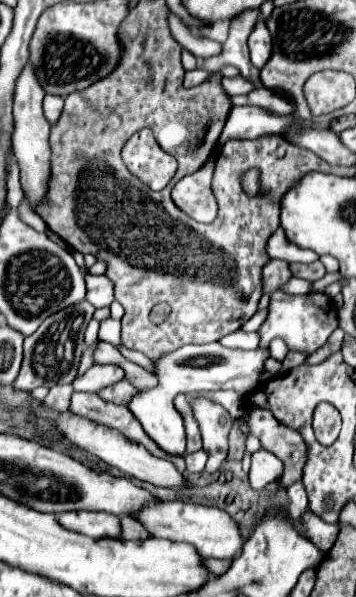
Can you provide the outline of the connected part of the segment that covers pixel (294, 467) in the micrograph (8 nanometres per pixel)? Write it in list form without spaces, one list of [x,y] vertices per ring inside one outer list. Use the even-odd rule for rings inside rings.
[[[252,407],[246,415],[250,434],[260,438],[262,448],[278,456],[284,464],[282,484],[290,486],[302,480],[304,464],[308,460],[308,446],[302,440],[300,432],[278,424],[274,414],[266,408]]]

